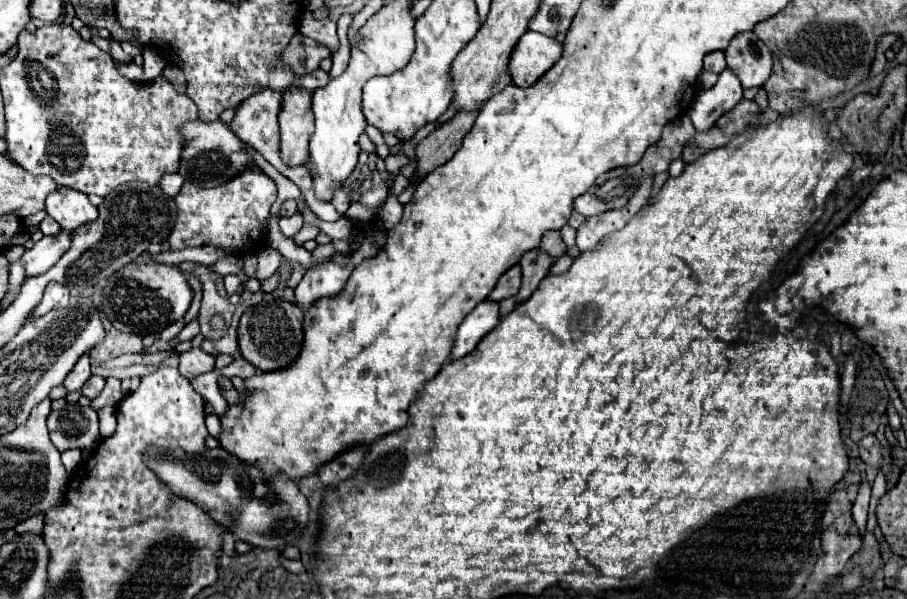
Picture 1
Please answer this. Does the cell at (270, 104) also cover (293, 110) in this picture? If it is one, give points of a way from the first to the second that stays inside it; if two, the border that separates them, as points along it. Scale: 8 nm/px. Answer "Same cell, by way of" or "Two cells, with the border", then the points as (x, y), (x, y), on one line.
Two cells, with the border (285, 91), (285, 99), (282, 102), (283, 108), (279, 115), (280, 158), (289, 167), (305, 165)

